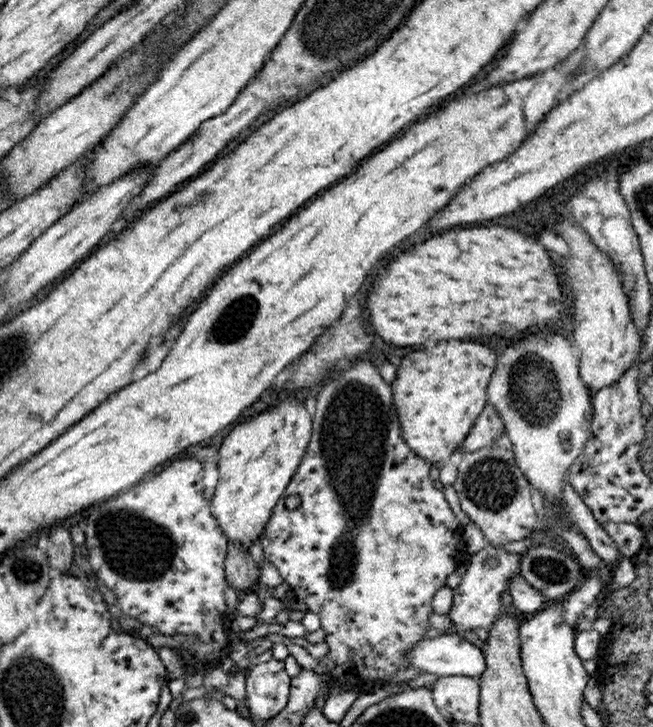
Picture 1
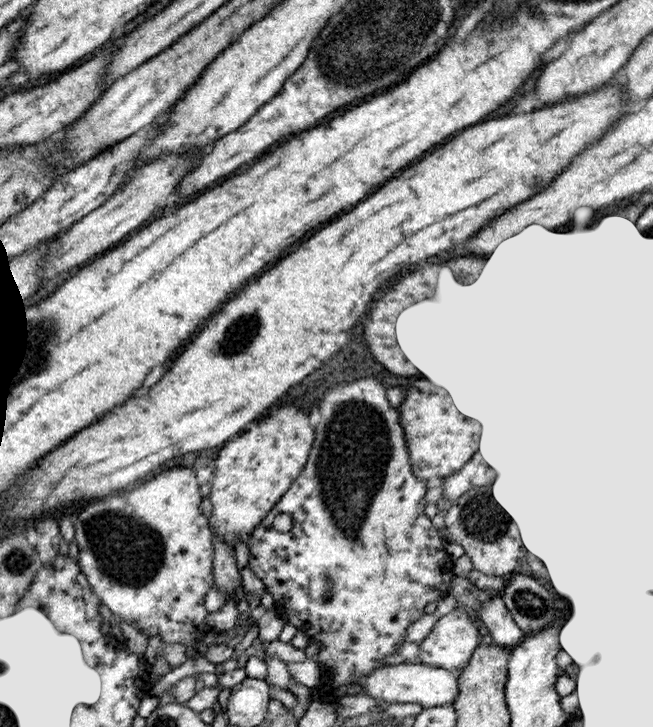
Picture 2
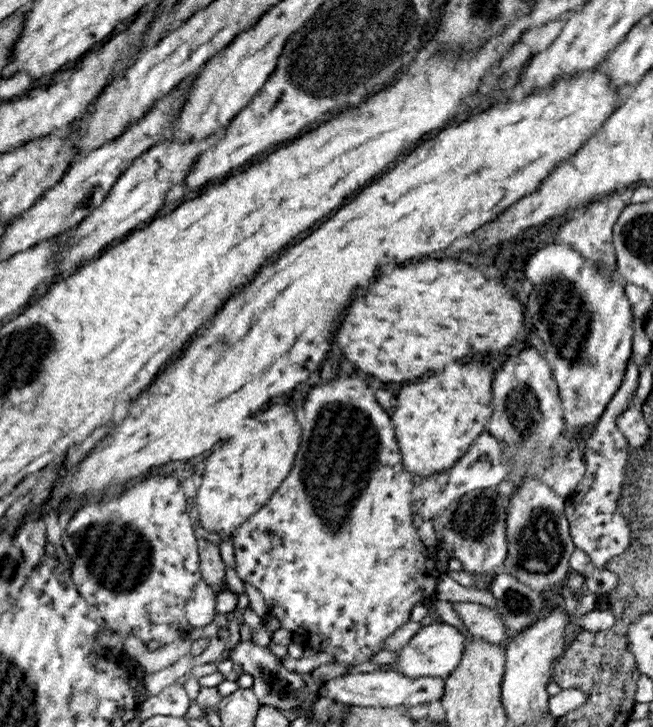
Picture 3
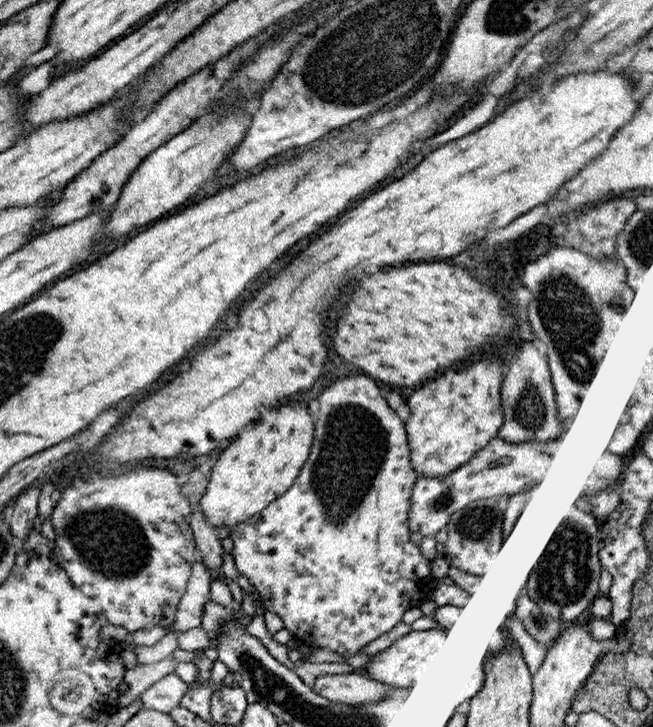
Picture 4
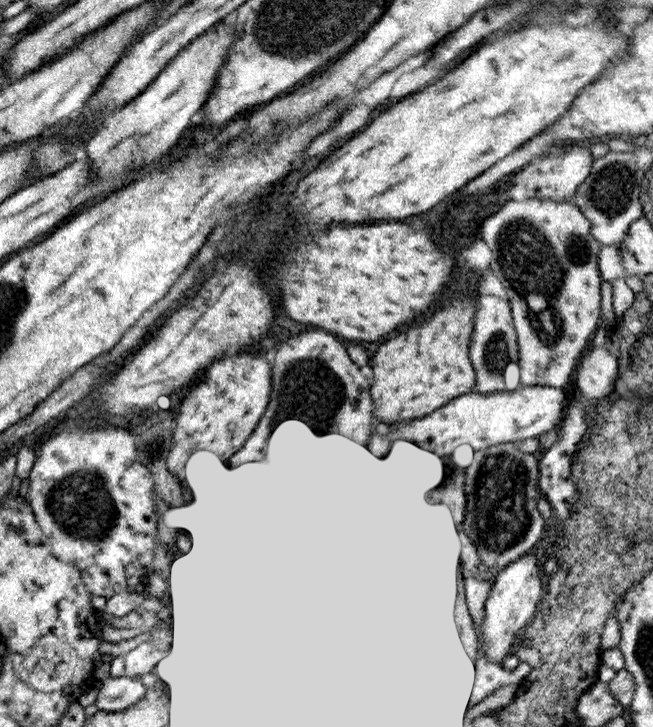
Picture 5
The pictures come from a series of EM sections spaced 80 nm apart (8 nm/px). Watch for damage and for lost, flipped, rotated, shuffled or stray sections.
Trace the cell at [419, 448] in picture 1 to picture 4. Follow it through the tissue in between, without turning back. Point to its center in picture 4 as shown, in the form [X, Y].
[453, 418]

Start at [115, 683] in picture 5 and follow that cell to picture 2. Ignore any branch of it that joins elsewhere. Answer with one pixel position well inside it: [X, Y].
[174, 726]

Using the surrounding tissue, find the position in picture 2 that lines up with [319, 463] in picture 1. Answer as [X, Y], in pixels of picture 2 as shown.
[313, 485]

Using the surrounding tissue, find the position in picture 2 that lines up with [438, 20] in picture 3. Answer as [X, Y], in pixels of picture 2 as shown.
[466, 15]

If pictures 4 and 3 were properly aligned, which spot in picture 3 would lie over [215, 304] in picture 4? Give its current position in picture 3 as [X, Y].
[208, 303]

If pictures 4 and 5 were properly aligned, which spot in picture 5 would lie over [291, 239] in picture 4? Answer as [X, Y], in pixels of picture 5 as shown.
[250, 203]

